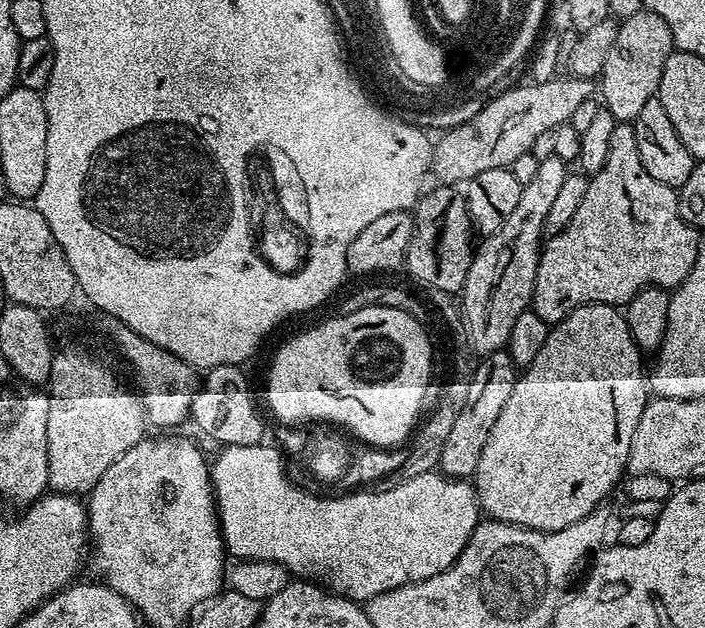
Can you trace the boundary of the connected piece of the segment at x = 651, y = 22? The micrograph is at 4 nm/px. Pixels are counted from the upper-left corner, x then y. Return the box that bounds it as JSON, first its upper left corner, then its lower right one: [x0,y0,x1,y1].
[598,10,673,122]

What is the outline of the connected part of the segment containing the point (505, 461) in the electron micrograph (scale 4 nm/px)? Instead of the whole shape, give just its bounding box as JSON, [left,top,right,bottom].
[474,304,650,532]

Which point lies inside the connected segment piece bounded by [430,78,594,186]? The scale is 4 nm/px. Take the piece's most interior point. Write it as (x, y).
(508, 125)

